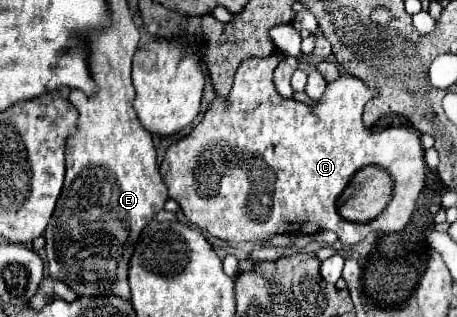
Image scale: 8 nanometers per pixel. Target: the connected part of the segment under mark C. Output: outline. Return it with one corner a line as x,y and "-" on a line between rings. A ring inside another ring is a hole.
281,53
271,55
271,59
245,59
235,73
235,83
229,97
225,101
215,97
207,107
203,121
193,127
185,139
167,149
159,171
169,189
169,197
179,203
185,217
193,225
231,243
267,239
277,233
299,235
329,229
339,235
341,243
355,245
371,231
403,231
413,215
417,197
425,183
421,135
409,126
392,126
383,131
371,131
365,127
362,119
364,106
375,93
373,89
367,89
361,79
351,75
341,75
335,83
327,83
327,91
315,109
295,99
283,99
275,91
271,75
281,59
-
367,165
381,167
393,177
393,197
385,211
371,223
351,223
339,215
337,199
345,191
351,177

